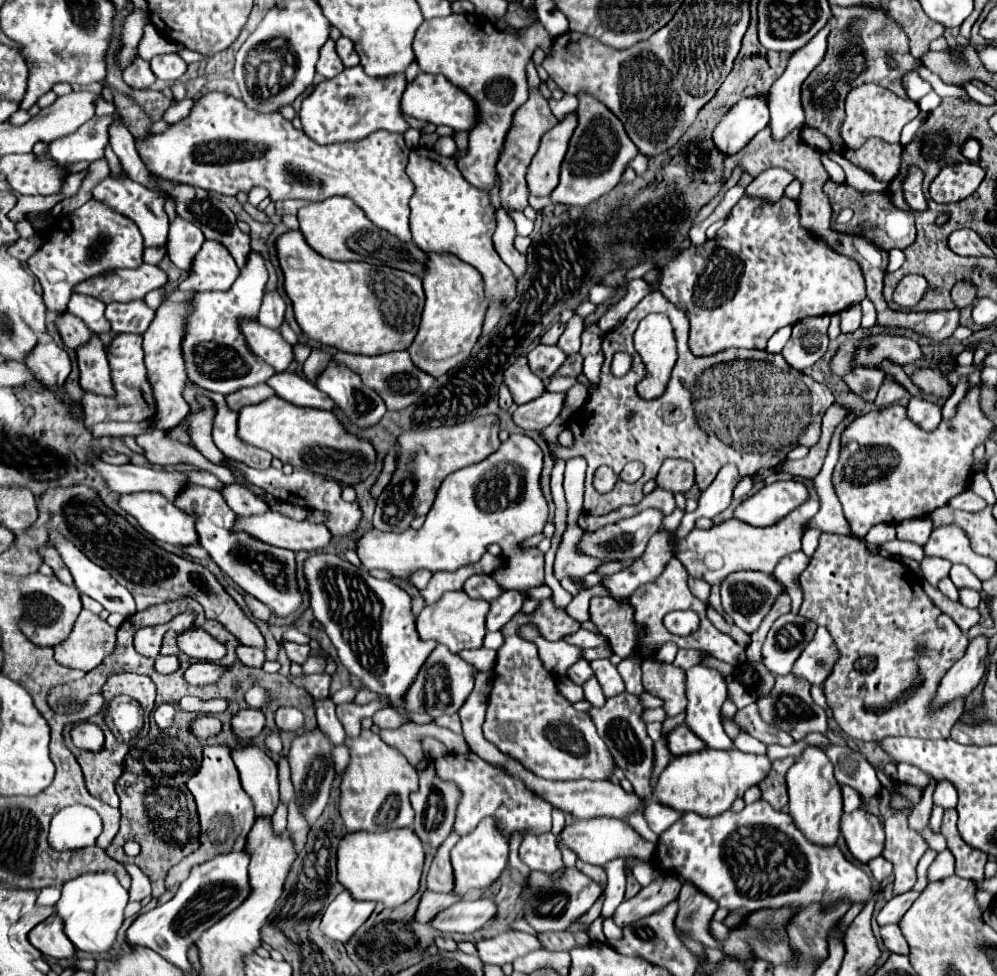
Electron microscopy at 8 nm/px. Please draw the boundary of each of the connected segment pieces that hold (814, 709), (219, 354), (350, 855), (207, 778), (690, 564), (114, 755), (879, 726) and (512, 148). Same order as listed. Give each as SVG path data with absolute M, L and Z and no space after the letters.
M784 675L784 677L776 677L776 685L774 689L760 697L756 701L758 711L762 715L762 719L770 725L780 727L782 731L790 733L794 737L794 741L802 741L808 733L826 733L828 731L828 717L826 711L822 707L818 707L816 703L812 703L810 697L810 683L804 683L804 679L796 679L794 675Z
M252 249L246 259L246 265L240 269L240 275L230 291L226 293L212 291L196 295L194 313L188 319L188 335L182 345L186 359L186 373L192 383L208 391L228 395L242 387L254 387L266 383L276 373L266 361L262 361L250 351L246 337L240 331L240 321L258 319L266 283L268 283L268 271L262 253Z
M390 829L382 833L348 833L338 847L338 881L358 901L380 901L394 909L416 895L424 867L424 847L418 835L406 829Z
M206 745L204 747L202 767L186 783L188 783L190 793L196 799L196 805L198 805L200 827L202 827L202 833L200 833L202 847L196 853L192 853L186 859L182 859L178 865L174 865L168 871L166 887L172 887L176 883L182 883L188 877L188 873L190 873L190 869L194 865L204 863L204 861L210 861L216 855L224 855L224 853L236 851L238 849L238 843L236 841L240 837L246 837L248 835L248 831L250 831L250 827L254 825L254 819L256 819L252 799L246 795L246 791L240 785L238 769L234 767L234 761L230 759L230 749L226 745Z
M810 499L802 507L794 509L792 515L786 515L784 519L768 527L754 527L732 517L720 525L712 525L710 529L692 529L688 537L678 543L676 557L686 567L688 575L704 579L710 585L720 585L730 571L740 571L742 567L754 567L756 571L772 573L782 557L800 551L800 539L804 535L804 529L818 513L818 509L820 503L816 499Z
M106 731L104 749L98 753L90 753L74 747L70 743L70 737L66 737L66 741L84 771L84 779L90 795L102 799L110 807L118 807L120 799L116 795L116 781L124 771L124 759L129 752L129 743L118 743L110 731Z
M822 535L808 567L800 575L804 601L798 615L830 631L838 649L838 661L824 681L824 697L834 711L838 727L860 741L908 735L924 739L948 739L952 725L964 713L964 703L950 703L942 711L926 711L942 675L966 653L968 637L922 591L920 579L900 561L868 553L866 545L846 535Z
M530 61L526 65L526 75L528 75L528 83L530 83L530 97L528 101L514 113L514 121L512 121L512 129L508 133L508 139L506 139L506 149L504 153L500 155L498 163L496 163L496 171L500 175L500 181L502 181L502 189L500 189L500 201L502 201L502 207L508 211L508 209L526 209L528 207L528 185L526 185L526 169L530 165L530 159L534 157L534 151L538 149L538 143L542 139L542 135L546 131L550 131L558 119L552 115L550 107L548 107L548 101L540 95L540 77L536 73L536 65L534 61Z

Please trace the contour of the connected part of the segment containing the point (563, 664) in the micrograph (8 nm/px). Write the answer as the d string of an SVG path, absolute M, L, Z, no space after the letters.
M530 625L522 627L522 635L526 635L526 639L536 643L538 657L540 657L544 669L550 671L554 677L566 677L566 667L570 667L570 663L576 663L580 659L578 647L568 645L564 641L550 643L550 641L542 639L538 635L538 631L534 631L534 627L530 627Z

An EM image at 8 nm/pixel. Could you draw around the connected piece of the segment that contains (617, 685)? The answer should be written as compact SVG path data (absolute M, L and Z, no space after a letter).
M596 659L590 663L592 669L594 669L594 675L596 679L600 681L602 689L604 689L604 695L606 697L614 697L618 693L624 693L624 683L622 683L622 677L618 675L616 667L608 661L608 659Z

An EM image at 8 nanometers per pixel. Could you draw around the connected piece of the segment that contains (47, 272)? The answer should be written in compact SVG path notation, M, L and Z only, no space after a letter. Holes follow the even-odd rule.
M90 199L86 205L58 221L58 227L50 231L50 243L44 243L32 255L28 265L42 283L48 311L60 315L66 311L74 285L106 271L122 267L134 269L142 263L142 251L144 243L138 225L132 219L126 219L124 215L118 215L116 211L110 211L108 207L102 207L102 203L94 203L94 199ZM54 237L60 237L58 243L52 241Z

